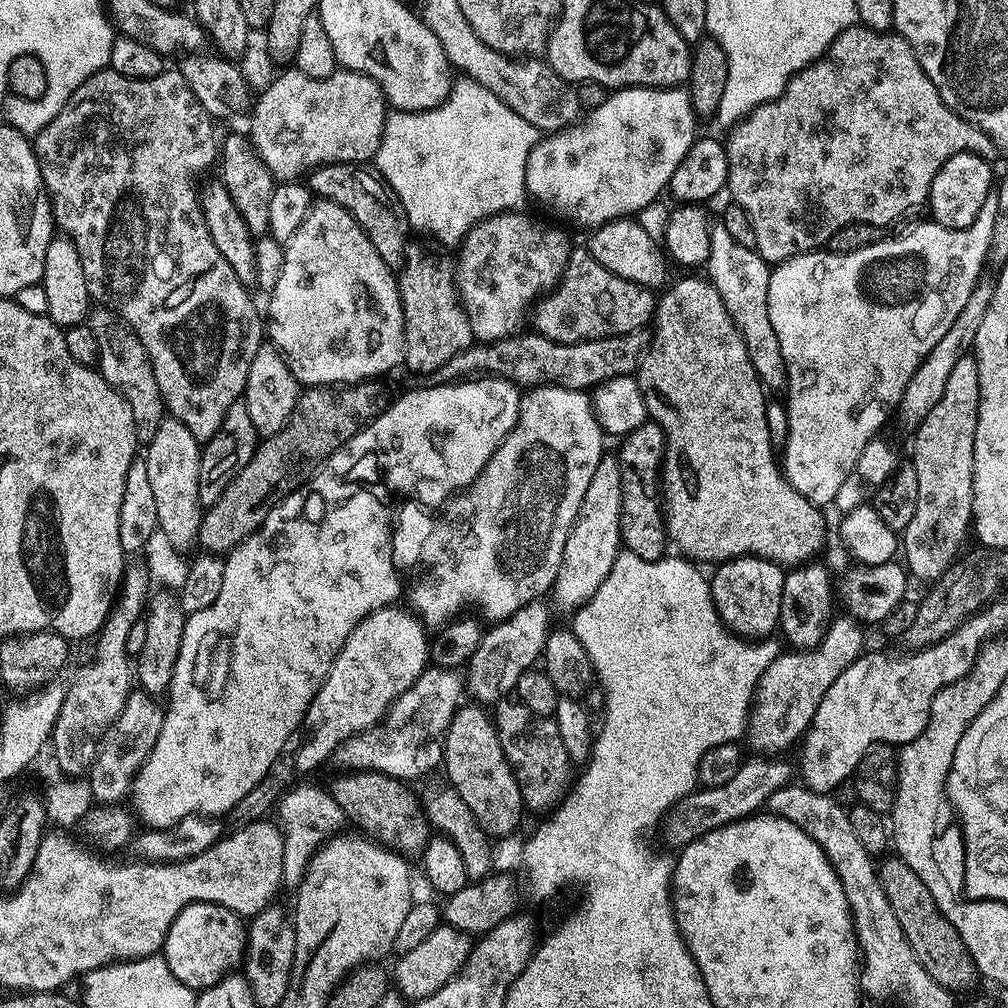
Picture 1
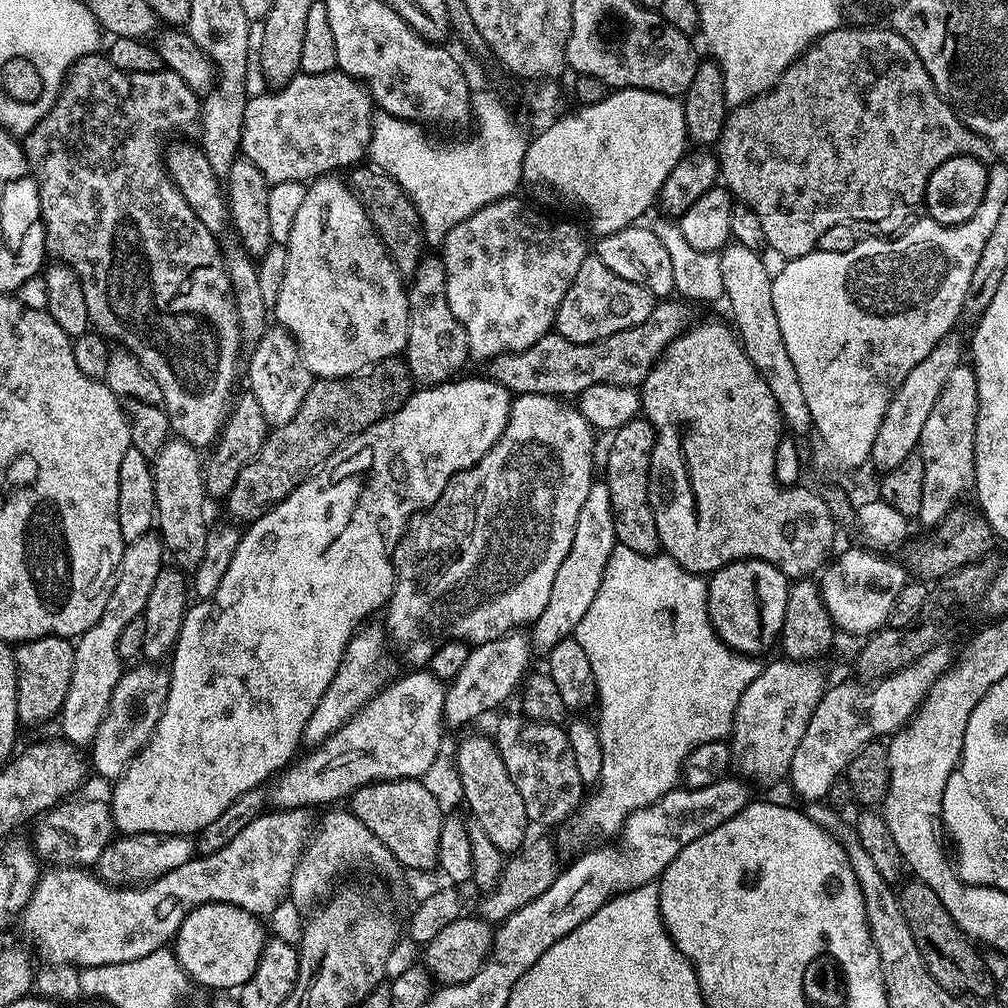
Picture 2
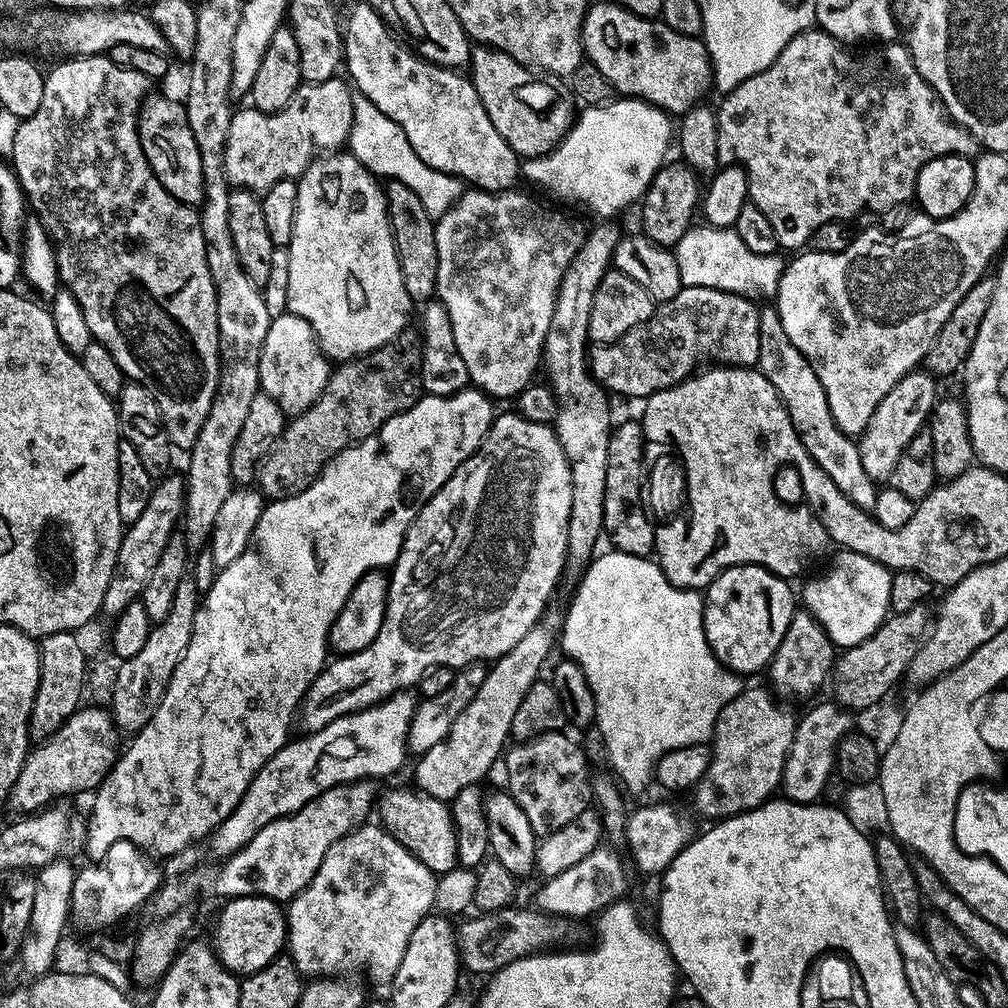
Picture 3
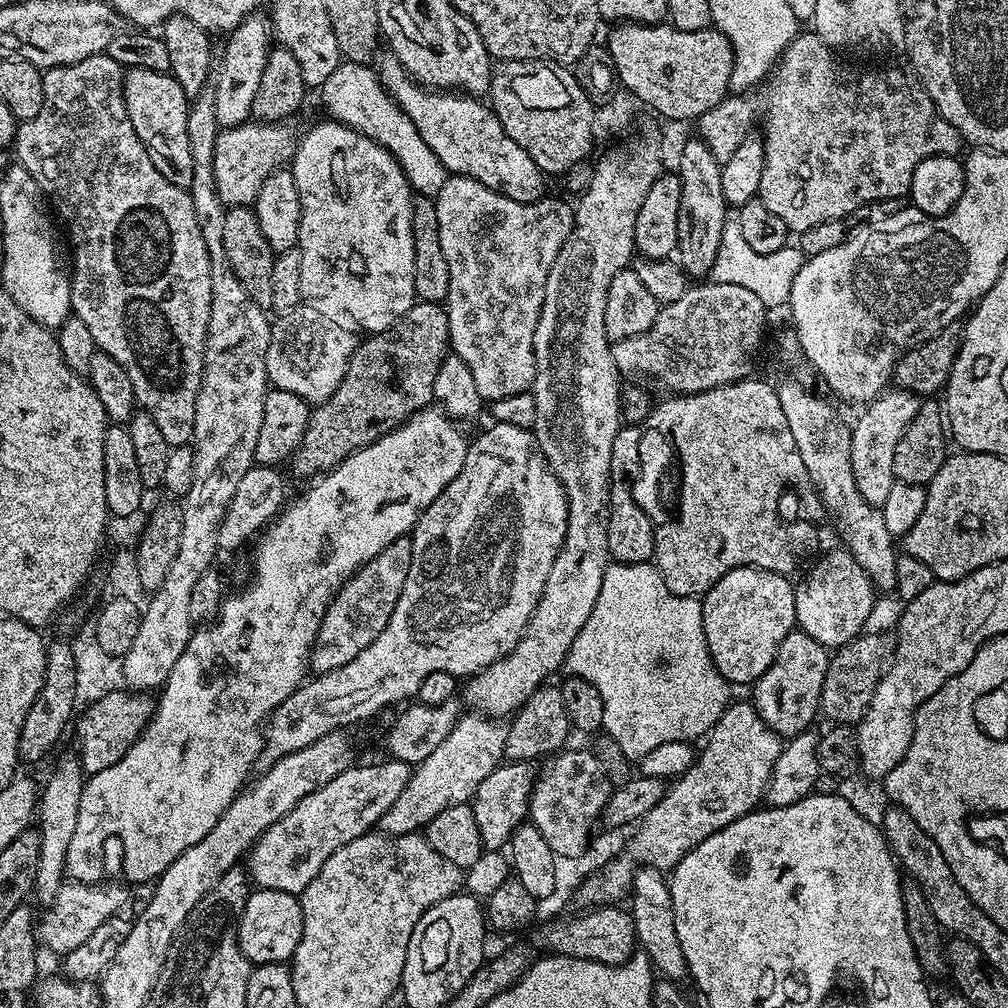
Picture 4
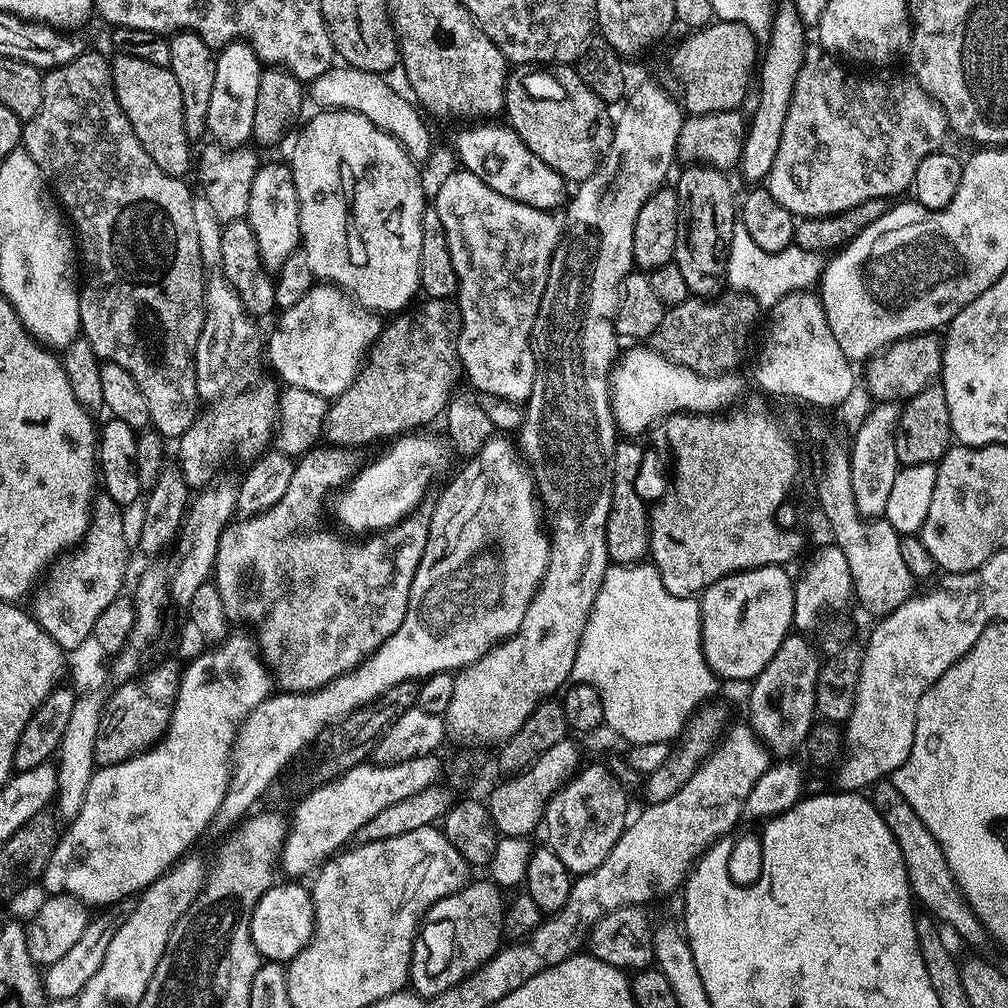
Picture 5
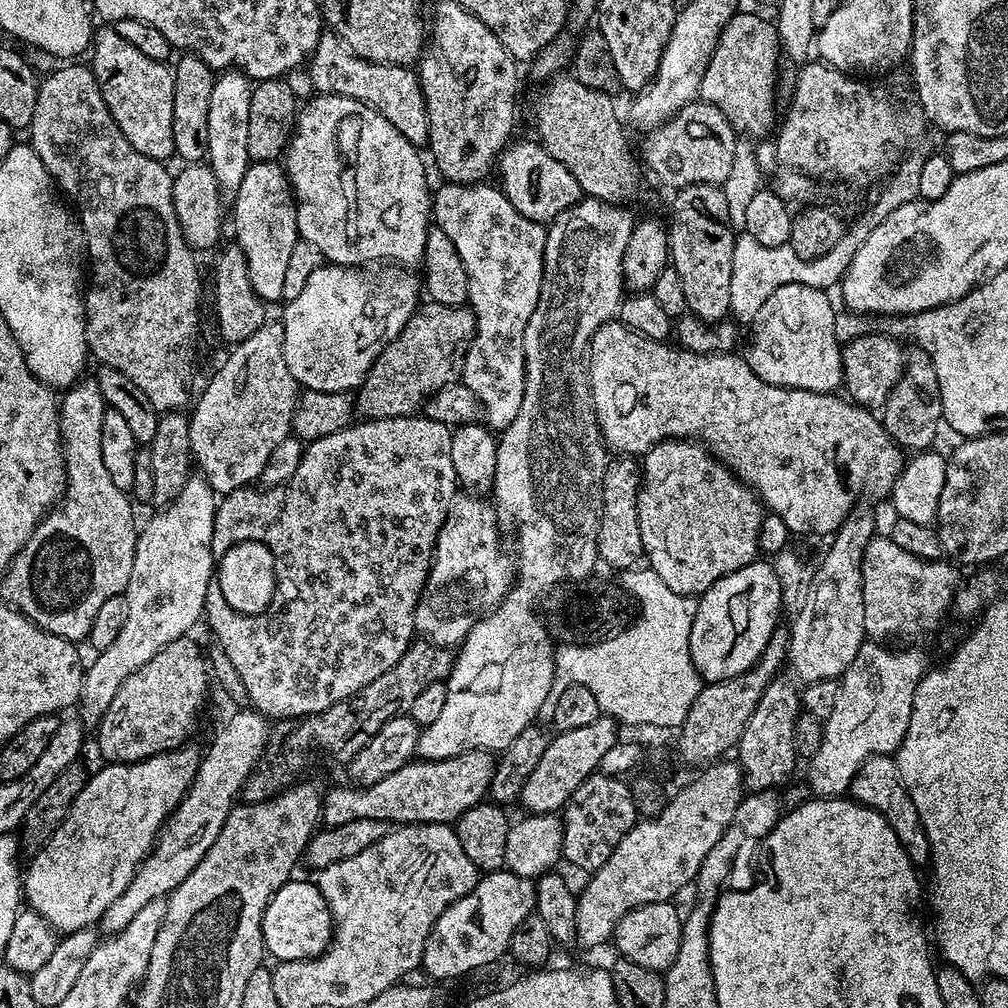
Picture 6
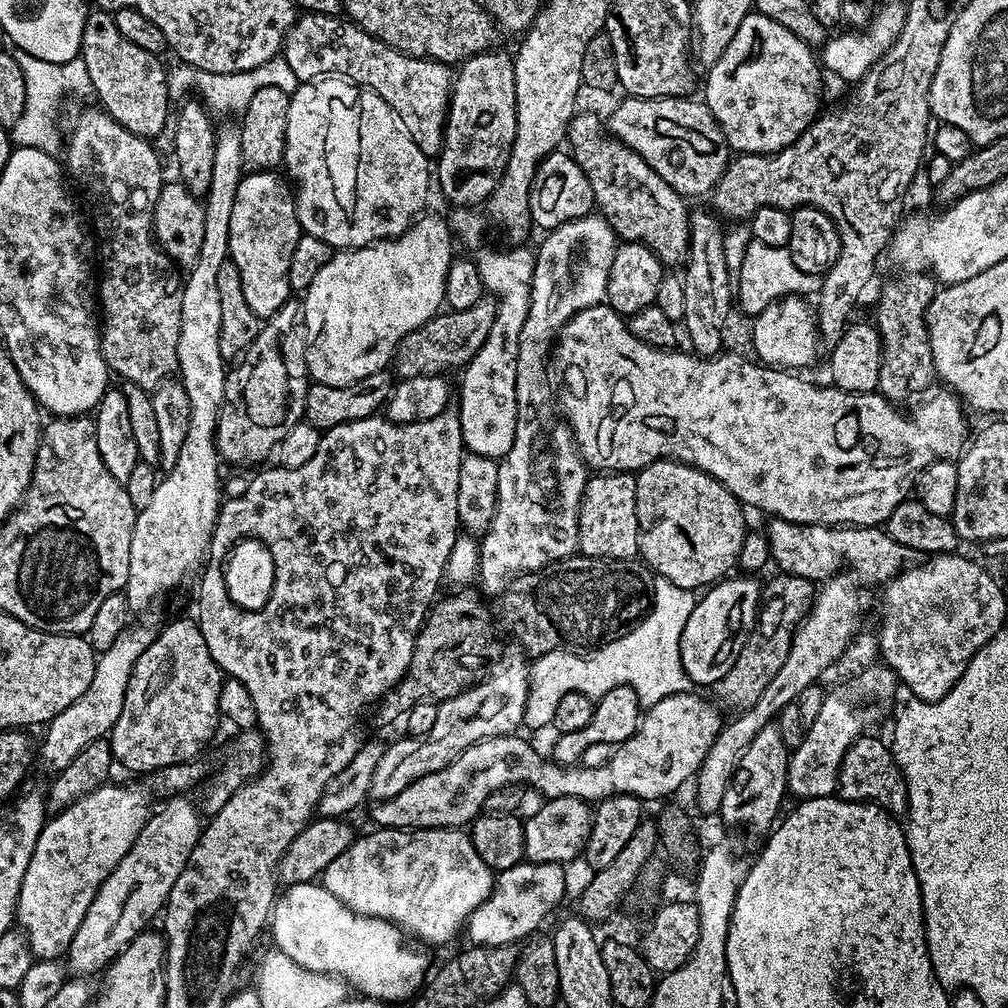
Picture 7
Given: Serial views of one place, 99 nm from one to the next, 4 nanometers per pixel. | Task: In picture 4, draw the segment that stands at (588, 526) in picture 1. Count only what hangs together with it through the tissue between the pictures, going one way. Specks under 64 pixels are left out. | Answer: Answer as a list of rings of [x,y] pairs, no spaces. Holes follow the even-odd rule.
[[[484,714],[461,715],[450,734],[446,734],[442,746],[438,746],[438,750],[413,771],[410,782],[406,782],[406,790],[398,794],[398,802],[382,814],[379,831],[385,836],[411,836],[427,829],[430,821],[442,814],[442,810],[469,803],[478,786],[486,782],[486,774],[499,768],[505,759],[507,732],[507,727],[499,719]]]

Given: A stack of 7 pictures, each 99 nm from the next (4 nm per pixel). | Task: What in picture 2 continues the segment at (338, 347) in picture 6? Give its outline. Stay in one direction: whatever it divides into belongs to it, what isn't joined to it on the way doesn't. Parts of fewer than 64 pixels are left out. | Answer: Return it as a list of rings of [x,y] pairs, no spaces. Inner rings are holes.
[[[269,327],[251,352],[252,357],[248,360],[247,387],[254,394],[254,398],[258,398],[258,404],[262,406],[262,412],[266,414],[269,425],[279,426],[290,422],[290,418],[298,414],[298,406],[302,406],[302,398],[306,398],[314,379],[311,370],[304,365],[295,337],[283,327]]]

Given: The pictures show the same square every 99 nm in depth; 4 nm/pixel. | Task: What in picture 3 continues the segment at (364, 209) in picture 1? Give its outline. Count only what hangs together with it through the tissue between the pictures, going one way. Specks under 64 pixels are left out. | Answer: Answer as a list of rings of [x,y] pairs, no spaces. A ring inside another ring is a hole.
[[[389,179],[386,184],[388,216],[392,220],[392,233],[396,238],[396,253],[402,266],[402,278],[406,290],[414,302],[428,302],[436,296],[438,282],[438,242],[436,220],[422,206],[422,198],[402,182]]]

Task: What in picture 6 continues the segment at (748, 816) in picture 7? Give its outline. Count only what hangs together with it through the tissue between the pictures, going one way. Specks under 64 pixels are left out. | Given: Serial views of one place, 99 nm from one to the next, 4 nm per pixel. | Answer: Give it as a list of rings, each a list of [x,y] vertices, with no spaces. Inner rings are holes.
[[[774,679],[770,686],[766,686],[762,698],[758,698],[758,706],[754,706],[754,714],[750,714],[750,722],[746,722],[746,730],[742,730],[738,763],[744,773],[745,789],[780,790],[798,765],[794,750],[794,726],[802,711],[802,696],[791,679],[784,679]]]

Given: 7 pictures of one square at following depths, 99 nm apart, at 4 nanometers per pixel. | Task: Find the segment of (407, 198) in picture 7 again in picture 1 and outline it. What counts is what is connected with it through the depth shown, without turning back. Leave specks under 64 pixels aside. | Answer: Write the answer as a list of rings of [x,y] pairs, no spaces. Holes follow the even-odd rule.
[[[317,199],[311,210],[306,214],[302,226],[287,244],[284,245],[284,261],[282,262],[282,274],[278,277],[278,286],[274,286],[268,300],[268,316],[270,323],[267,325],[266,332],[270,337],[271,343],[280,349],[281,356],[285,357],[296,374],[297,380],[304,386],[343,386],[346,384],[358,384],[362,380],[383,377],[383,372],[388,372],[391,368],[401,367],[404,364],[404,311],[400,305],[400,286],[393,269],[378,258],[378,250],[366,238],[362,226],[354,217],[340,204],[334,203],[333,200]]]

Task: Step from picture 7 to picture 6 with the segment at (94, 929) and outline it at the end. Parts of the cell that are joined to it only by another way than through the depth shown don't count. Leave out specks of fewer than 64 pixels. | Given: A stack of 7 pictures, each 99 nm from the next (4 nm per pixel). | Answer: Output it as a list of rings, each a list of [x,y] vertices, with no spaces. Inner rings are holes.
[[[236,710],[217,730],[208,752],[206,748],[201,757],[192,785],[178,807],[165,820],[152,851],[134,874],[130,886],[126,886],[126,890],[122,890],[122,894],[114,898],[114,902],[110,902],[104,917],[98,921],[101,933],[122,931],[126,926],[130,926],[130,922],[134,922],[134,914],[138,914],[138,910],[142,910],[146,902],[164,900],[181,884],[186,874],[190,874],[190,870],[194,870],[194,866],[202,862],[206,850],[214,846],[214,838],[222,834],[226,818],[232,813],[248,776],[260,757],[265,755],[267,748],[264,747],[268,744],[269,721],[255,710],[240,711],[244,710]]]

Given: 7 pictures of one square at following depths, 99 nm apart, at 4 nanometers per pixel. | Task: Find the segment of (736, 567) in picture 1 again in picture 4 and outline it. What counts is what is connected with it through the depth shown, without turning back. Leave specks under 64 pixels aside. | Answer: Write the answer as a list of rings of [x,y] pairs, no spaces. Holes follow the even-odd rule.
[[[735,568],[733,572],[727,572],[711,590],[704,593],[702,597],[702,603],[704,605],[704,609],[702,610],[702,626],[706,634],[706,646],[708,647],[710,658],[714,662],[714,666],[724,675],[729,685],[736,686],[736,684],[748,683],[748,685],[751,685],[753,682],[759,680],[760,675],[774,662],[782,638],[786,638],[786,634],[797,627],[795,616],[795,587],[793,581],[790,582],[788,580],[791,579],[787,575],[778,572],[763,572],[761,568]]]

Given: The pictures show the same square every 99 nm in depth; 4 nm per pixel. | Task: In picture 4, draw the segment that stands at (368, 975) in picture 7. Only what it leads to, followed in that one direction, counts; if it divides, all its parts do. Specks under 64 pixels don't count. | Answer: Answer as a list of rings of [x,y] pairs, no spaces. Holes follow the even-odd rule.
[[[256,888],[249,891],[246,910],[242,910],[240,948],[253,965],[282,964],[291,961],[302,938],[303,925],[299,895],[282,890]]]

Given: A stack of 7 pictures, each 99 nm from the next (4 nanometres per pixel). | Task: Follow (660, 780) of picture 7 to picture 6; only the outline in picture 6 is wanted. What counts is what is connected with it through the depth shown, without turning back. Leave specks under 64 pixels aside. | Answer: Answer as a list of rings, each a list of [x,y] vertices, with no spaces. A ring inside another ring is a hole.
[[[467,752],[449,760],[420,760],[403,764],[397,772],[374,786],[336,788],[322,800],[322,820],[327,827],[342,826],[358,818],[386,820],[389,825],[451,825],[466,810],[481,803],[489,791],[494,769],[490,752]]]

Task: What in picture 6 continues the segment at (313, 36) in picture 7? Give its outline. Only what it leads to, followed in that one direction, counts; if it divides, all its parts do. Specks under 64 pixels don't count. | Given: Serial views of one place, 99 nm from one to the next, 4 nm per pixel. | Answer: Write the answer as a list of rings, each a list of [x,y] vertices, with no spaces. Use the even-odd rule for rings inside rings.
[[[328,30],[321,35],[318,46],[310,57],[306,71],[312,83],[321,93],[349,96],[369,104],[380,112],[411,144],[428,144],[428,111],[419,75],[403,64],[379,64],[354,54],[345,46],[335,32]]]

